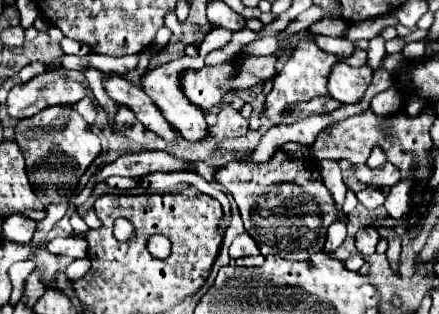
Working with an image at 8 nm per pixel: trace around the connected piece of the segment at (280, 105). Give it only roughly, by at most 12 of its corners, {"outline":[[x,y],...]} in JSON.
{"outline":[[300,39],[274,77],[264,115],[272,125],[292,105],[328,95],[336,63],[366,65],[366,51],[350,59]]}

